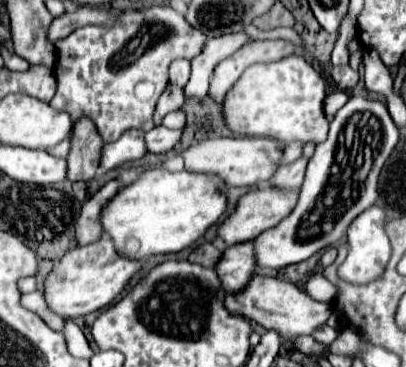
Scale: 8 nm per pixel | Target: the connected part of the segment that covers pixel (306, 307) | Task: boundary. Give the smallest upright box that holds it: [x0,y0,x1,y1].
[224,275,330,345]

